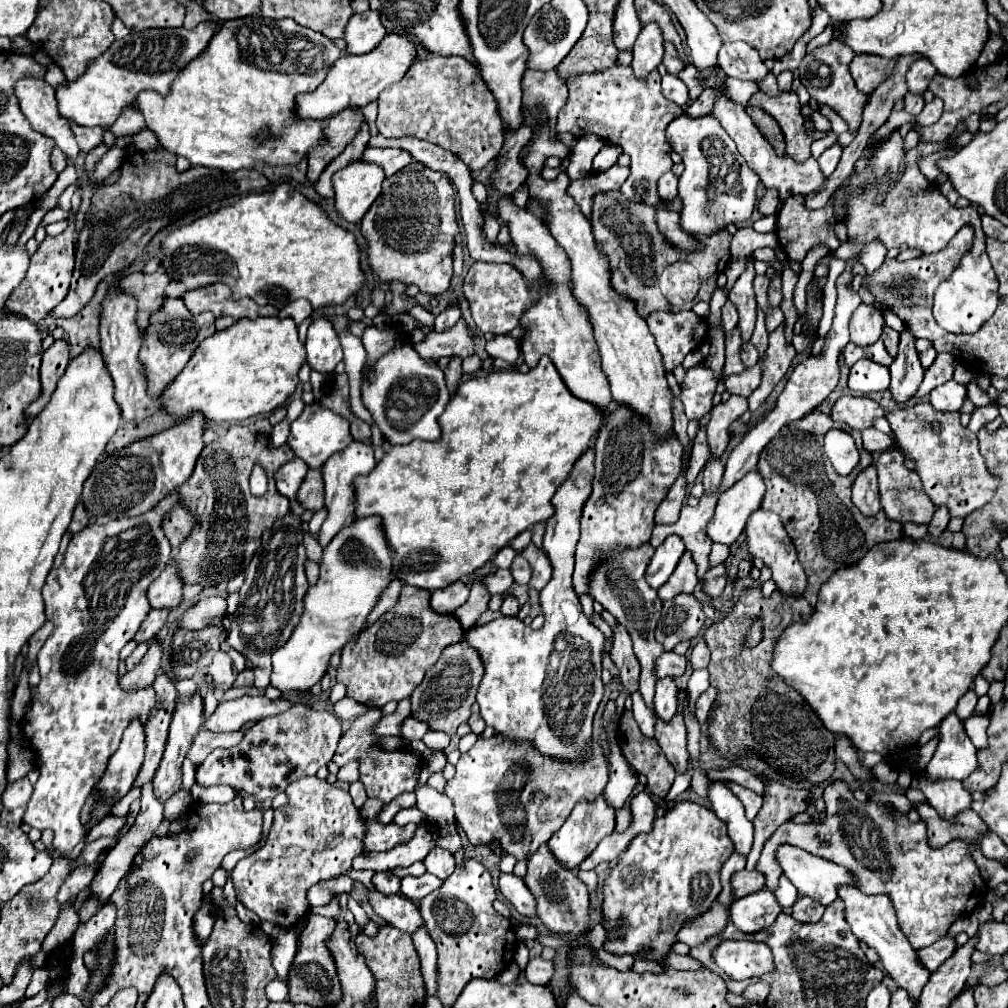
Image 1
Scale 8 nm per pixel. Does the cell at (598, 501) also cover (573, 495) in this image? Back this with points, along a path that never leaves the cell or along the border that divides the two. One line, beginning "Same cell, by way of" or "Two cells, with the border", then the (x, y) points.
Two cells, with the border (572, 577), (576, 545), (580, 538), (582, 507), (585, 504), (586, 497), (589, 497), (590, 491), (592, 491), (592, 481), (594, 478), (593, 448)

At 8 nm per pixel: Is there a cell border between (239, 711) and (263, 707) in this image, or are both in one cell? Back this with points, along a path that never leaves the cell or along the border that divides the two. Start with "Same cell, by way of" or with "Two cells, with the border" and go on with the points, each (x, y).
Same cell, by way of (251, 711)

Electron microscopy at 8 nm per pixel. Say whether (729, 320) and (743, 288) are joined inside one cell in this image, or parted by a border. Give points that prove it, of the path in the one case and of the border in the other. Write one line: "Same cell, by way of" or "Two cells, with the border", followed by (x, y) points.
Two cells, with the border (728, 299), (735, 305), (735, 308), (738, 312), (738, 322), (736, 327)

